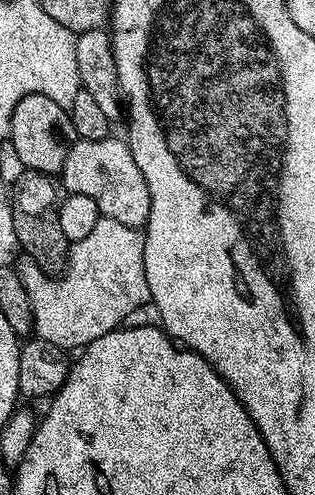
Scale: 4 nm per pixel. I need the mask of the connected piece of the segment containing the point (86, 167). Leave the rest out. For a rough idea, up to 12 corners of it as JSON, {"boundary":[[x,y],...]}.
{"boundary":[[75,139],[60,184],[142,230],[148,182],[129,144]]}

